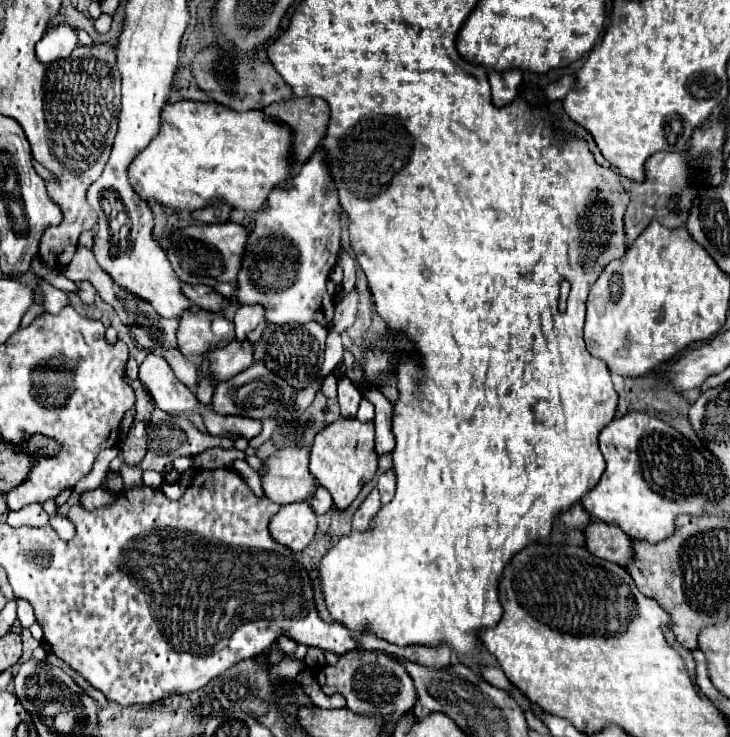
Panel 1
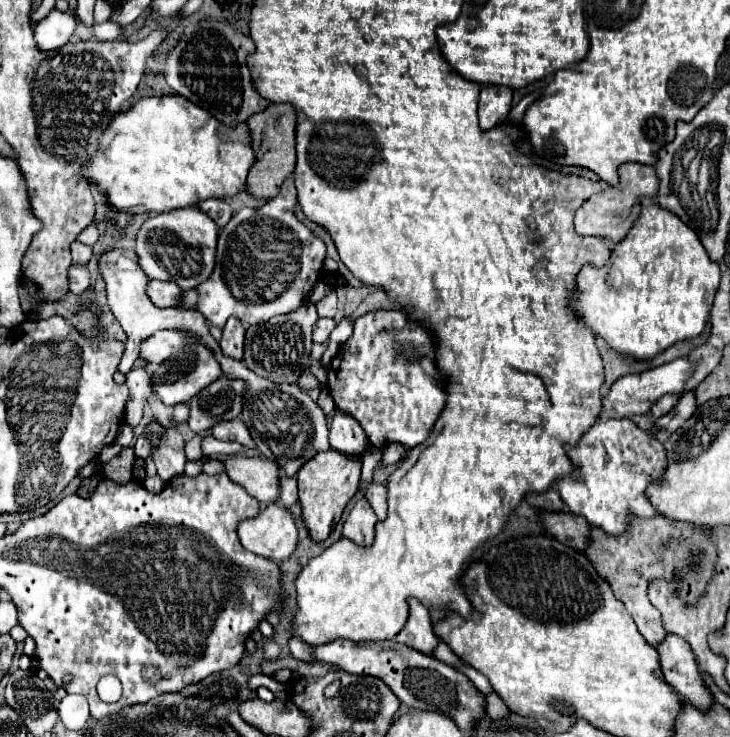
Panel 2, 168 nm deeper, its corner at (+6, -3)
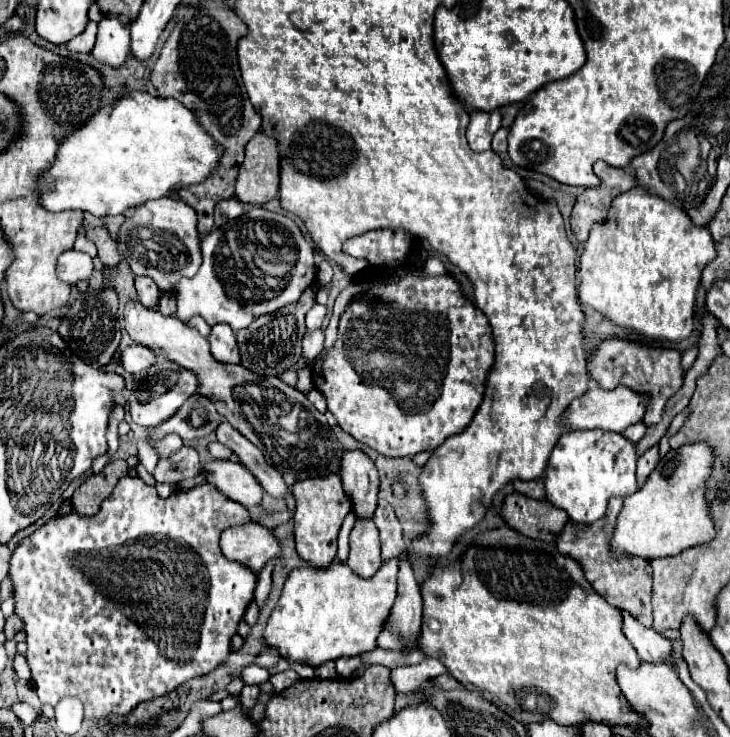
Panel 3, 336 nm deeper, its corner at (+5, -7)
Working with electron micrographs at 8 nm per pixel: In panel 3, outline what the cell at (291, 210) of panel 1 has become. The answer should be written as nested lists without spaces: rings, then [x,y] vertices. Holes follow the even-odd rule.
[[[253,207],[241,217],[227,221],[225,225],[205,235],[201,239],[201,255],[203,263],[195,277],[181,279],[171,289],[177,301],[175,317],[181,321],[191,319],[193,315],[201,315],[207,321],[207,325],[227,323],[233,331],[239,331],[247,327],[255,317],[273,313],[287,303],[295,303],[303,289],[315,283],[315,249],[311,247],[311,243],[303,237],[301,229],[289,217],[265,211],[261,207]]]

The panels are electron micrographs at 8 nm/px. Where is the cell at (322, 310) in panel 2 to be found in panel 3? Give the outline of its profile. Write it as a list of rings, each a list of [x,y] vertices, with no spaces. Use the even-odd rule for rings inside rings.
[[[315,303],[313,309],[309,309],[305,321],[307,321],[307,329],[313,331],[313,329],[319,329],[321,323],[323,323],[323,317],[325,317],[325,305],[319,305]]]

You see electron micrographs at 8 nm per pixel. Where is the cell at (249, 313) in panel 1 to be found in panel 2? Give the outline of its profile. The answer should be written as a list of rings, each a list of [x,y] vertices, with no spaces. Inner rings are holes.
[[[230,317],[226,327],[224,327],[224,335],[220,339],[220,349],[224,355],[234,357],[234,359],[242,359],[244,355],[244,325],[238,317]]]

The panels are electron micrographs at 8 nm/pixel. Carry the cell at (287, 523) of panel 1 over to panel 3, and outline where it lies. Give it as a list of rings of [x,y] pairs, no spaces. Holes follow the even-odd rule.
[[[245,523],[241,527],[229,527],[221,533],[221,553],[229,561],[237,561],[253,573],[259,573],[269,559],[279,553],[279,541],[273,533],[259,523]]]

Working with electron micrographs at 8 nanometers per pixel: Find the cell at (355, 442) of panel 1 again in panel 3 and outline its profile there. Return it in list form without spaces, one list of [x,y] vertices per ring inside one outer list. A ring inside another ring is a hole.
[[[331,475],[325,479],[317,477],[317,479],[297,481],[291,491],[297,501],[297,509],[295,509],[295,517],[293,517],[293,523],[295,523],[293,537],[295,537],[297,555],[311,567],[325,569],[327,565],[331,565],[335,561],[337,533],[341,529],[345,515],[351,511],[351,499],[345,495],[345,491],[341,487],[341,479],[337,475]]]

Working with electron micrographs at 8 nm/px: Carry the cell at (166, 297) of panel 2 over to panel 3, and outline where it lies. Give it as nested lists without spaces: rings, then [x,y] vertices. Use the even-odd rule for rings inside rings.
[[[135,277],[135,291],[137,291],[137,299],[145,307],[157,305],[157,301],[159,301],[159,289],[153,283],[153,279],[149,279],[149,277]]]

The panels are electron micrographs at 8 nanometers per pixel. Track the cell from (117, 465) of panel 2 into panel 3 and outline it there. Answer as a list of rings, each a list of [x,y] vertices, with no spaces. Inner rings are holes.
[[[113,461],[103,467],[97,475],[87,477],[87,481],[75,489],[71,497],[71,507],[75,513],[83,517],[91,517],[99,511],[99,505],[105,497],[111,495],[113,487],[117,485],[117,479],[127,475],[127,463],[125,461]]]

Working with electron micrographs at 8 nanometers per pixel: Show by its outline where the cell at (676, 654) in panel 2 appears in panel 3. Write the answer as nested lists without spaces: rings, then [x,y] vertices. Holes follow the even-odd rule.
[[[621,611],[621,615],[623,615],[623,633],[635,647],[639,659],[647,663],[659,663],[659,661],[669,663],[671,643],[653,629],[641,627],[641,623],[631,617],[631,613]]]

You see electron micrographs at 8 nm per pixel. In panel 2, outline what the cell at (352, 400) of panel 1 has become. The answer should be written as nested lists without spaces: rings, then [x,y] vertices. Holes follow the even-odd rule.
[[[336,409],[334,419],[330,423],[330,445],[332,449],[338,449],[346,455],[364,455],[366,447],[366,433],[360,429],[360,423],[354,417],[348,417],[346,413],[340,413]]]

